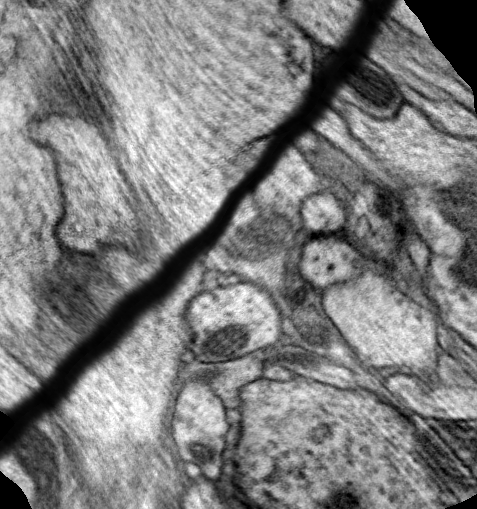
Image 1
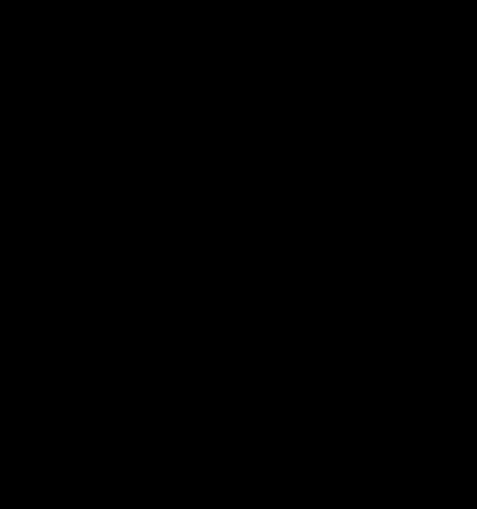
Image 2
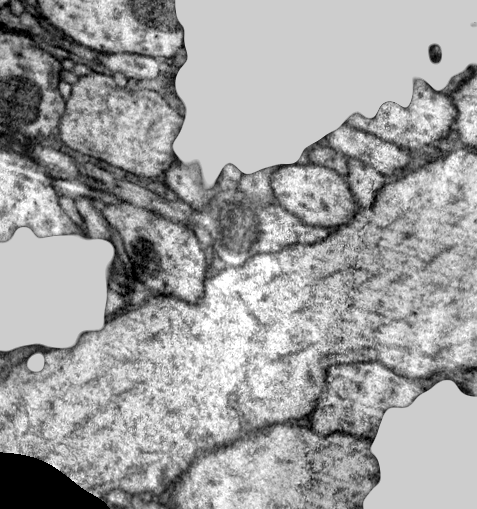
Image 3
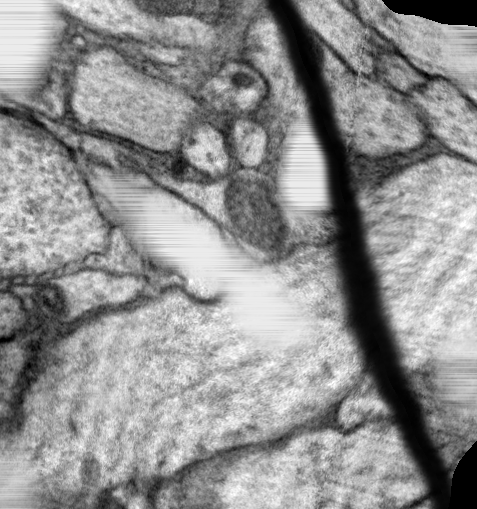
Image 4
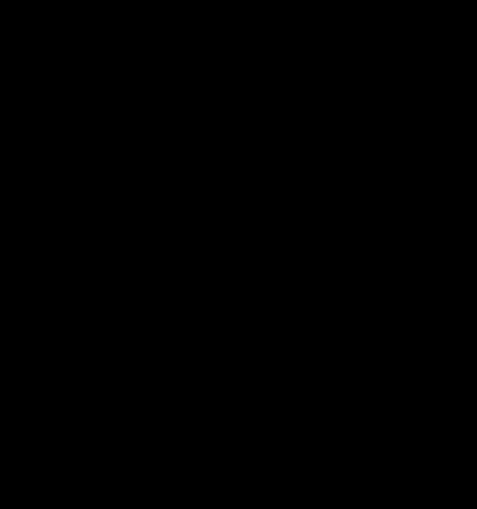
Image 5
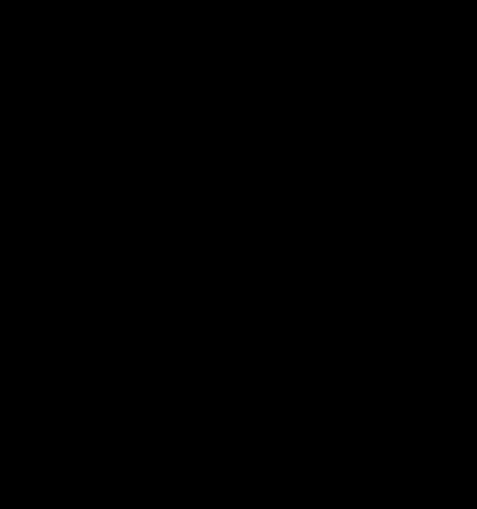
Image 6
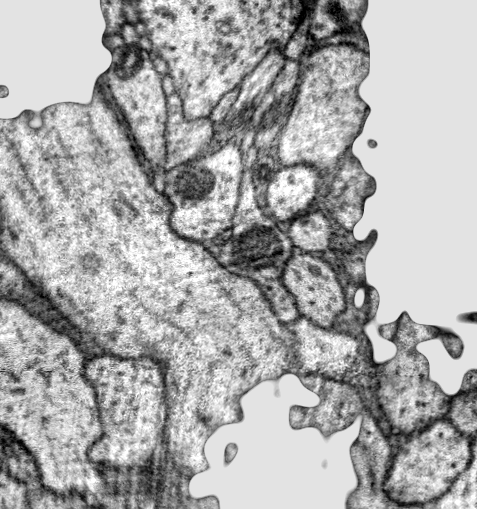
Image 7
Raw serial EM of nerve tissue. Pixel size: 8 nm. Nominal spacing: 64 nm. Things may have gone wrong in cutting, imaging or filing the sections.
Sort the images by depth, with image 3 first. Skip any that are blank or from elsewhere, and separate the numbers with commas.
3, 4, 7, 1

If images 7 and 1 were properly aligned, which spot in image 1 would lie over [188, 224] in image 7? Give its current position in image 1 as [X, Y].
[201, 314]

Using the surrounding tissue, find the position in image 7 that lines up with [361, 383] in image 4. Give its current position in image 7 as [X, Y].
[123, 365]

